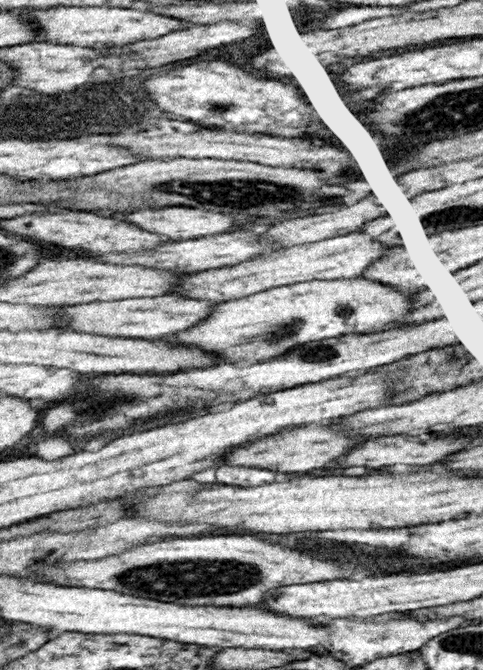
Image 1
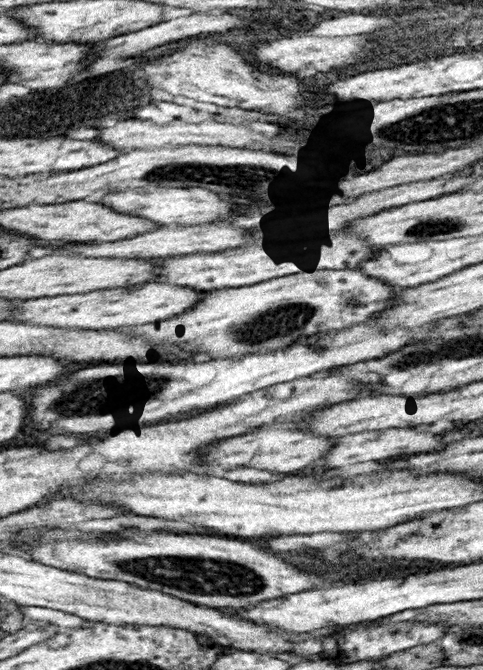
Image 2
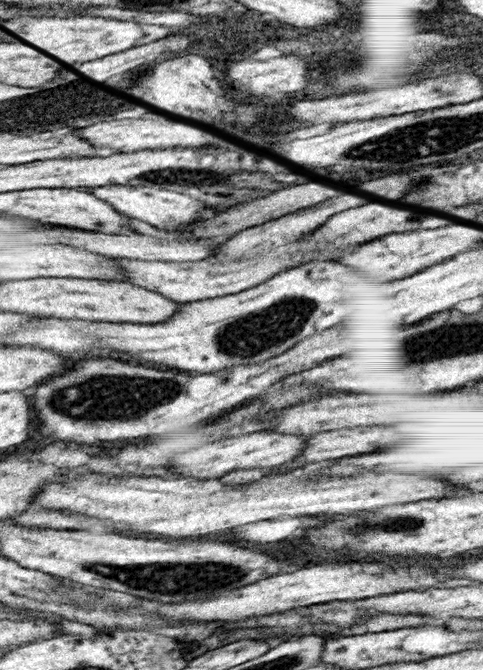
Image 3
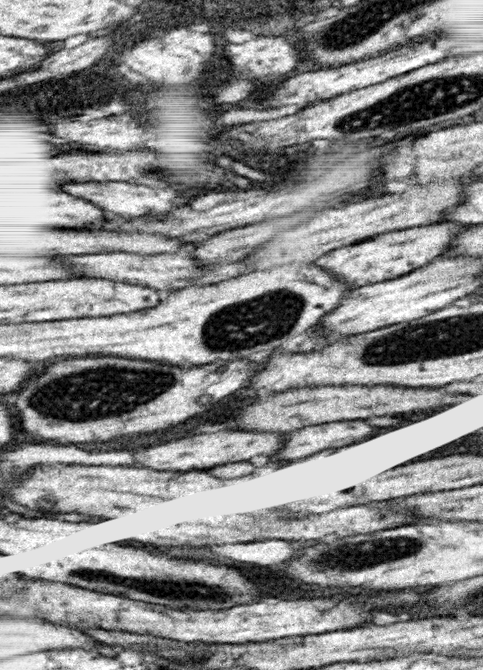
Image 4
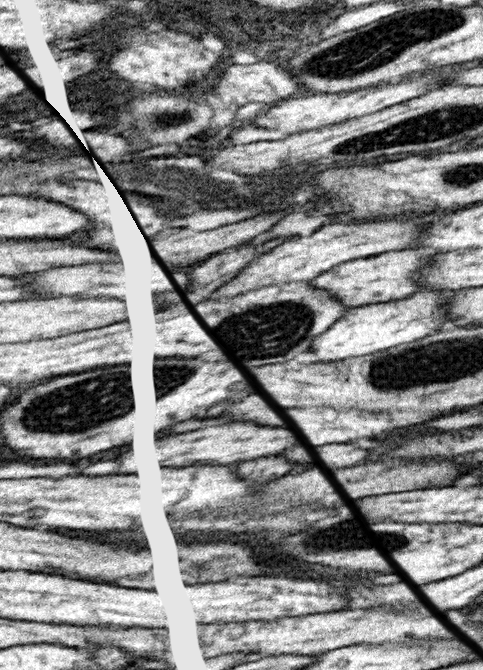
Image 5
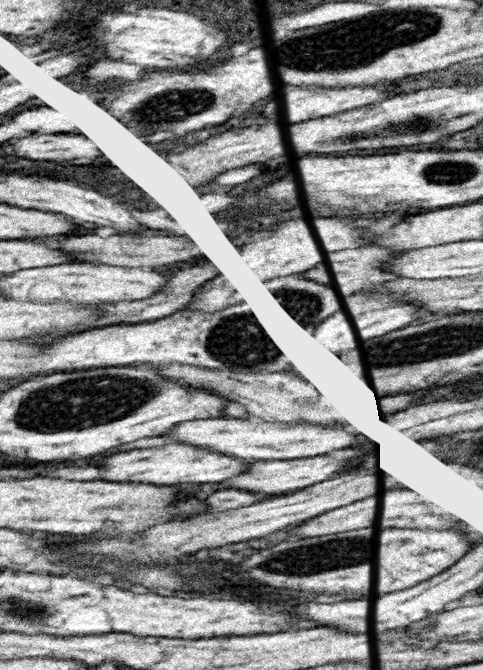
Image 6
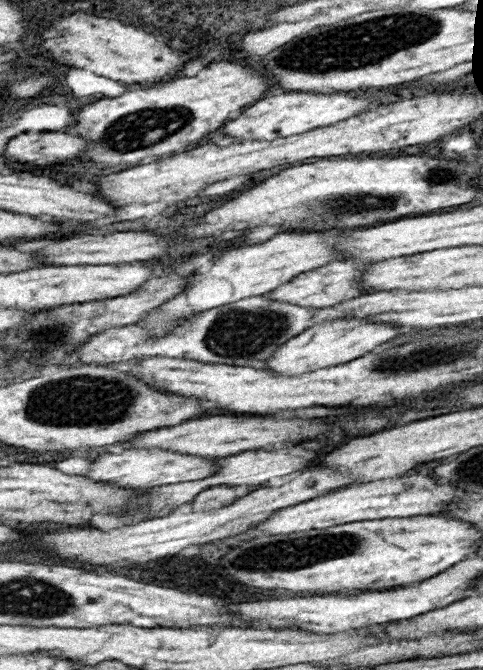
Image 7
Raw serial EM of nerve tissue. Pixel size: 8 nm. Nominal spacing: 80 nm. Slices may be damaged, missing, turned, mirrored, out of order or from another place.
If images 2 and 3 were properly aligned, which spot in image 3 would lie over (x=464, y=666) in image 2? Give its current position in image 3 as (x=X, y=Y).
(x=465, y=650)

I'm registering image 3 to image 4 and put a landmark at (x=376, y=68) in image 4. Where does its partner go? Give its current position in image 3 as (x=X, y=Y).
(x=375, y=106)

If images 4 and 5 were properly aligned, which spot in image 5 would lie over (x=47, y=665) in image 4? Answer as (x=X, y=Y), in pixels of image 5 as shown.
(x=22, y=658)

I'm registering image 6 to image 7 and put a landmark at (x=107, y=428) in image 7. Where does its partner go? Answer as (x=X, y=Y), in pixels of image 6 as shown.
(x=103, y=431)

